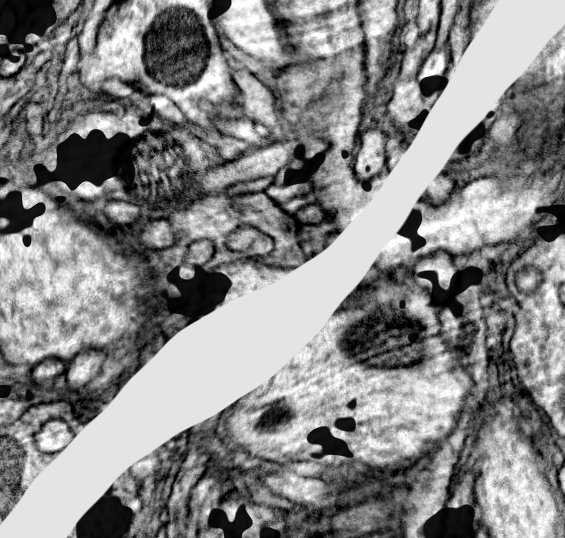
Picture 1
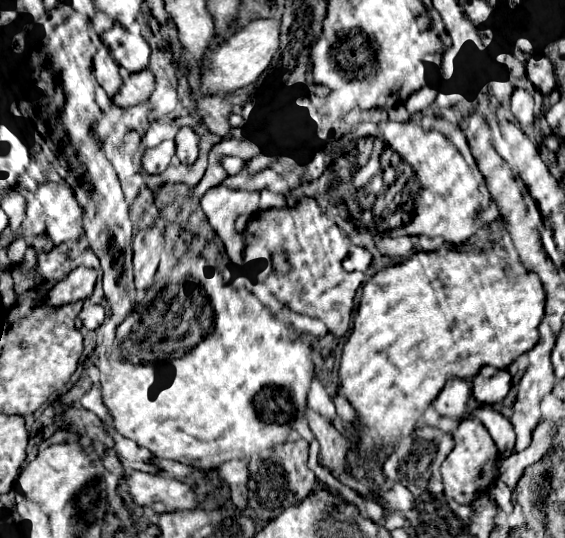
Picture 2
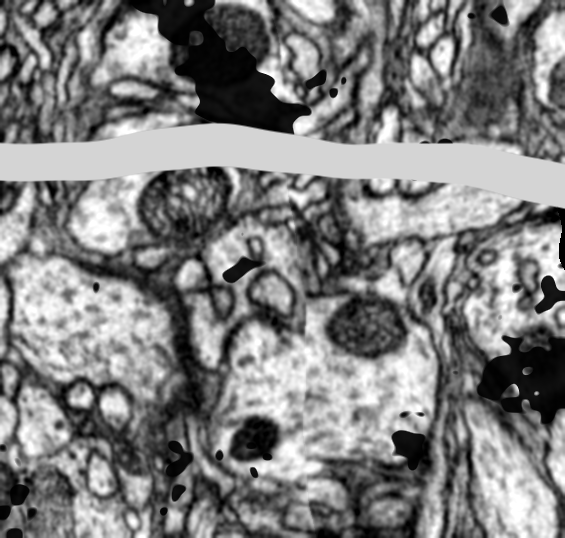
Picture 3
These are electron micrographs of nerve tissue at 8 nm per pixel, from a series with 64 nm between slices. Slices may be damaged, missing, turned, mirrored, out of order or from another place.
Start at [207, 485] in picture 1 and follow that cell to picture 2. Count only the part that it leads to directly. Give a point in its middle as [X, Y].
[332, 446]

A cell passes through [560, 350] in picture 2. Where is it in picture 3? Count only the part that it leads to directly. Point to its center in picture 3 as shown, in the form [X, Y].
[11, 375]

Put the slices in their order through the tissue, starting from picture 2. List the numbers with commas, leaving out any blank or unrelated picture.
2, 3, 1

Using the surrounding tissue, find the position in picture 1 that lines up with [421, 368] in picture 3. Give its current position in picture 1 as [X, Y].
[450, 392]

